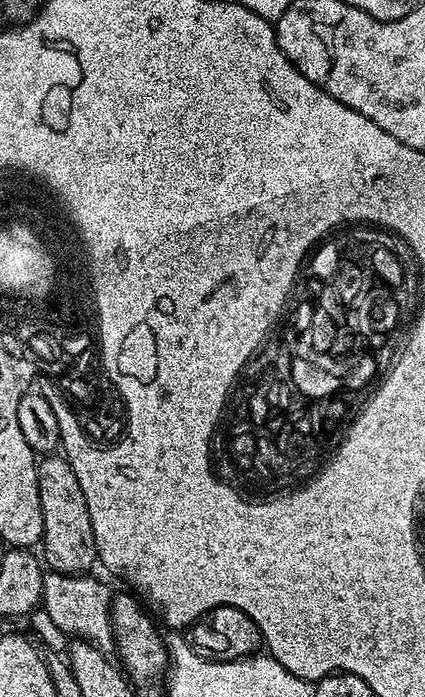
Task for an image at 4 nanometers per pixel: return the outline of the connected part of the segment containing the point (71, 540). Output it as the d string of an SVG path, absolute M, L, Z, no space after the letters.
M48 454L37 463L36 477L38 478L38 498L42 506L42 526L44 527L44 534L42 537L42 551L43 559L46 561L47 567L53 571L60 572L63 576L83 576L93 571L92 567L97 567L98 564L98 549L94 542L94 526L92 525L92 515L90 514L90 506L86 506L86 494L82 494L82 485L78 482L78 474L72 469L71 459L60 457L60 454Z

